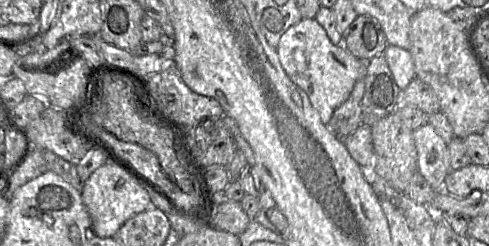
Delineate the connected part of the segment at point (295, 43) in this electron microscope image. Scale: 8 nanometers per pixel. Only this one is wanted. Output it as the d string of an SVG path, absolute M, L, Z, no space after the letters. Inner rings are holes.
M301 18L290 26L280 37L276 50L286 74L307 94L326 125L335 109L349 97L356 82L366 76L367 61L360 61L342 45L332 44L315 18Z

